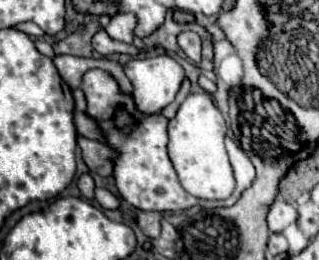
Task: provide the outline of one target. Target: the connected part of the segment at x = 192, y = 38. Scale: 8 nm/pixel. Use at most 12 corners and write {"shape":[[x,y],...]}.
{"shape":[[190,30],[178,36],[180,48],[192,62],[202,58],[200,36]]}

